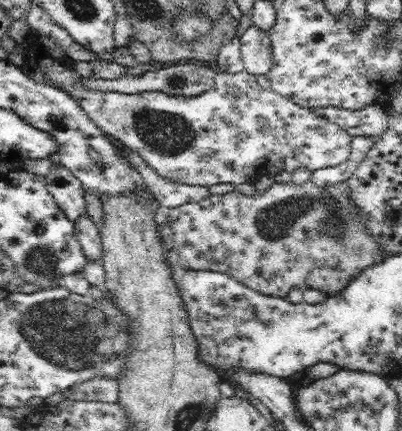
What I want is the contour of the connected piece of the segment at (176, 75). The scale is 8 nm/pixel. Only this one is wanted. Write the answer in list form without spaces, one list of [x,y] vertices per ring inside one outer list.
[[[179,64],[162,65],[160,70],[148,71],[141,76],[124,74],[114,80],[104,80],[103,78],[82,77],[79,84],[84,88],[101,90],[102,92],[123,92],[126,94],[136,94],[141,92],[158,91],[170,96],[198,96],[212,88],[216,70],[198,64]]]

